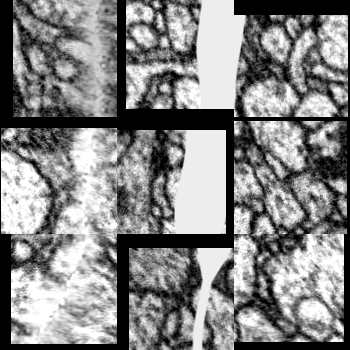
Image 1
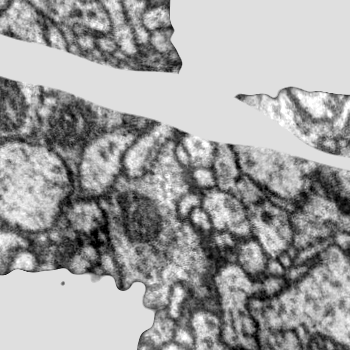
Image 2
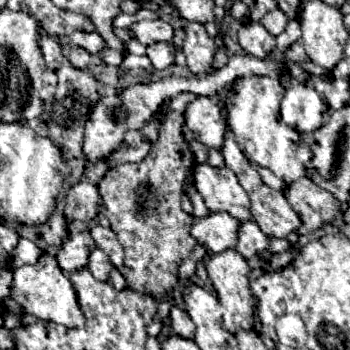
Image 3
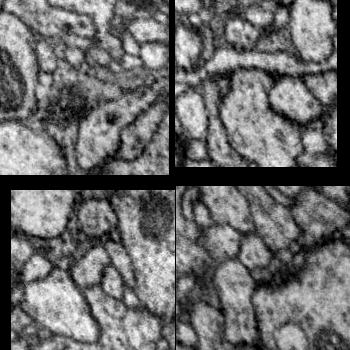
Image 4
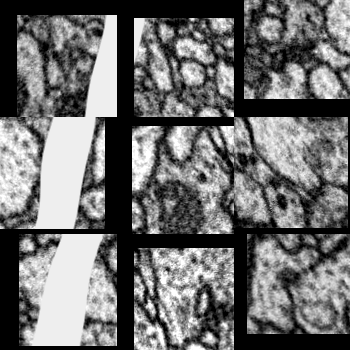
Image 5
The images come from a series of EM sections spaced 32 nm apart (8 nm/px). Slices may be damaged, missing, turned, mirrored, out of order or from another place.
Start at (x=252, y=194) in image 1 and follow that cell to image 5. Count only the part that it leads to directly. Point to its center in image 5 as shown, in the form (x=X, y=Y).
(x=250, y=202)

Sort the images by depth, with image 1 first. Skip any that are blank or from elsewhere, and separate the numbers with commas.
1, 3, 4, 2, 5

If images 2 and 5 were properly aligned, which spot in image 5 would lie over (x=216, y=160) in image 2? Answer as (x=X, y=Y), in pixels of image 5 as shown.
(x=234, y=135)

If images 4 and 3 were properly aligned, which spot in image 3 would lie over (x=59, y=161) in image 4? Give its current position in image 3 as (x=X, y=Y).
(x=66, y=161)

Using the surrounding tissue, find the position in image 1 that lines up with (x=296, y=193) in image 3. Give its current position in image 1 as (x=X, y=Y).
(x=303, y=187)

